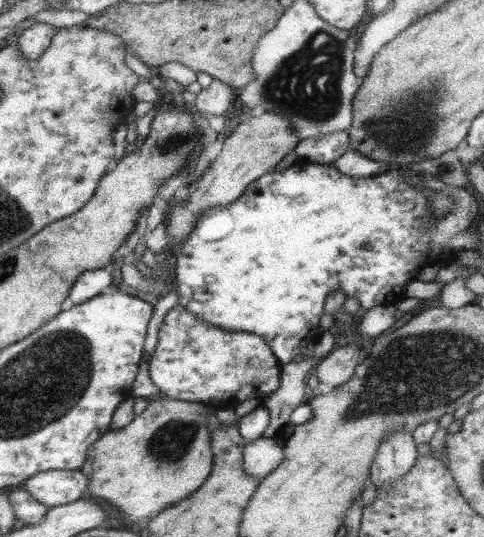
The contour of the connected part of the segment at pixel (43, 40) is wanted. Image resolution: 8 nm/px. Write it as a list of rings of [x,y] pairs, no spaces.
[[[35,23],[23,30],[16,41],[17,51],[27,61],[35,61],[43,54],[57,30],[49,24]]]

